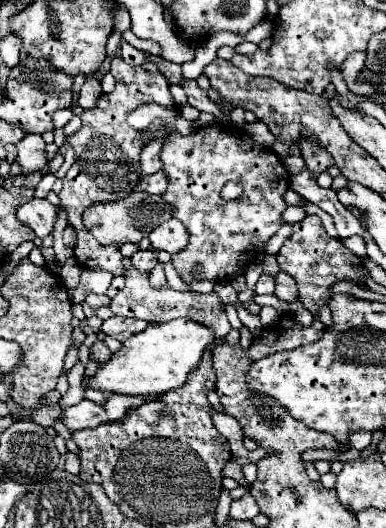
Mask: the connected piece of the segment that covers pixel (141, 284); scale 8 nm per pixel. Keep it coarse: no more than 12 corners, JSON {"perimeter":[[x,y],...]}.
{"perimeter":[[133,266],[109,308],[145,322],[191,318],[229,334],[217,294],[151,288]]}

